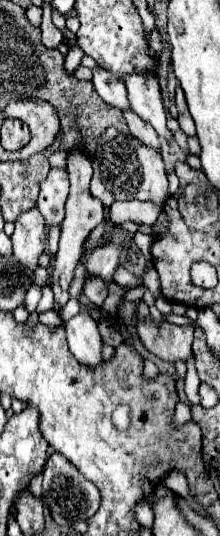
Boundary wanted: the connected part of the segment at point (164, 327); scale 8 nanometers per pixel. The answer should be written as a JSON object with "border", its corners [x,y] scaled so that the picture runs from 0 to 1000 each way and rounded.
{"border":[[[686,591],[632,595],[623,629],[659,644],[668,655],[750,670],[750,674],[850,674],[868,662],[868,636],[877,636],[877,603],[850,606],[777,606],[759,599],[705,603]]]}

